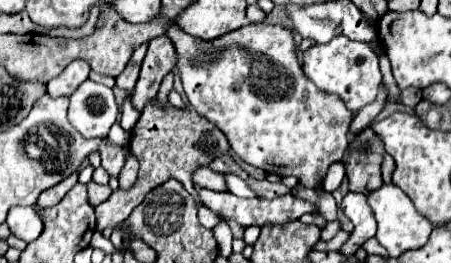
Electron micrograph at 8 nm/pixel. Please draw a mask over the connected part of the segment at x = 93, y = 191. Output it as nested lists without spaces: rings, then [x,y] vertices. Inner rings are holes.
[[[90,181],[87,183],[87,193],[89,203],[92,203],[92,205],[96,207],[96,205],[100,205],[100,203],[108,199],[108,195],[112,193],[112,189],[110,189],[109,185],[98,185],[93,181]],[[102,191],[106,191],[104,197],[102,197]]]

